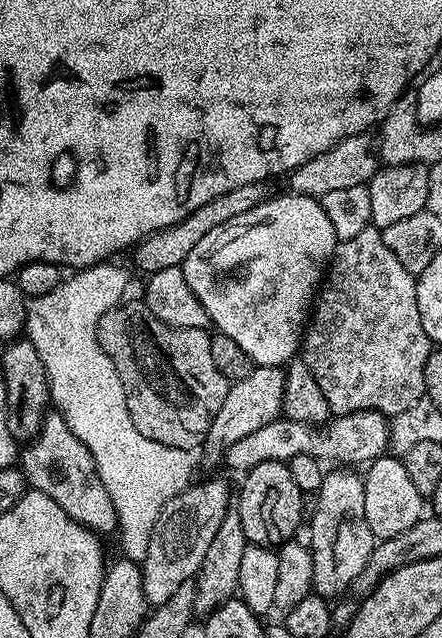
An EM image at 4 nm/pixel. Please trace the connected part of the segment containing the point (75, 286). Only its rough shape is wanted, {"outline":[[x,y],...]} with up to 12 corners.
{"outline":[[115,261],[28,302],[51,403],[89,449],[142,564],[189,451],[137,433],[99,318],[124,302]]}

